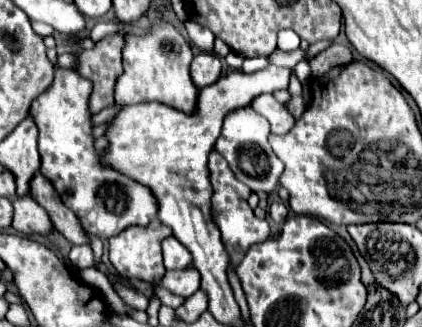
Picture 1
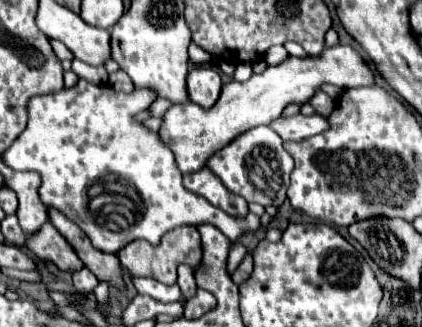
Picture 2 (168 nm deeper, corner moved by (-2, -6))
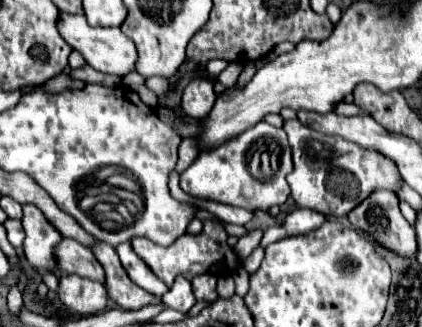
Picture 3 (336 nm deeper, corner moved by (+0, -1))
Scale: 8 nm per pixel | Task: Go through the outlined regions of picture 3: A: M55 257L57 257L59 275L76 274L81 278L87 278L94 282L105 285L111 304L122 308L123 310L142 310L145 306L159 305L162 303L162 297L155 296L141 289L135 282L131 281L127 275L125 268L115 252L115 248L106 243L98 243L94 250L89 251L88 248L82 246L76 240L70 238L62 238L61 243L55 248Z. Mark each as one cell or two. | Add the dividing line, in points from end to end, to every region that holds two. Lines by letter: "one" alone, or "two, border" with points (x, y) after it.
A: two, border (92, 251), (93, 256), (104, 270), (104, 284)

